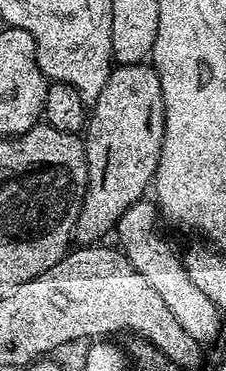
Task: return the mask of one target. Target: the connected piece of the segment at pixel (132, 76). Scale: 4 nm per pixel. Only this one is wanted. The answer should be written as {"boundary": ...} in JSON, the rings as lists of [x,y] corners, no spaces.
{"boundary":[[[153,64],[118,65],[111,68],[104,91],[92,102],[84,130],[86,146],[86,194],[74,224],[73,240],[85,247],[103,240],[106,232],[113,230],[118,221],[136,202],[143,200],[151,188],[158,160],[162,154],[162,136],[166,130],[166,108],[158,72]]]}

